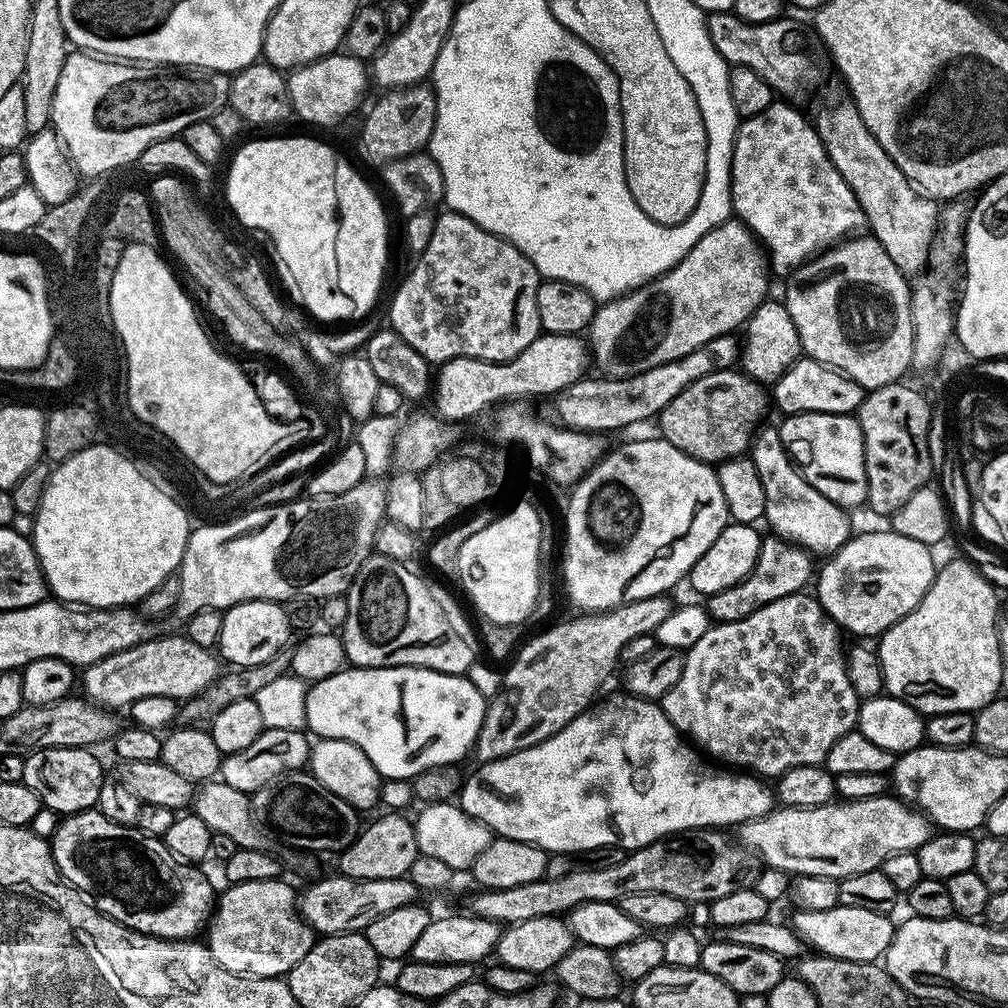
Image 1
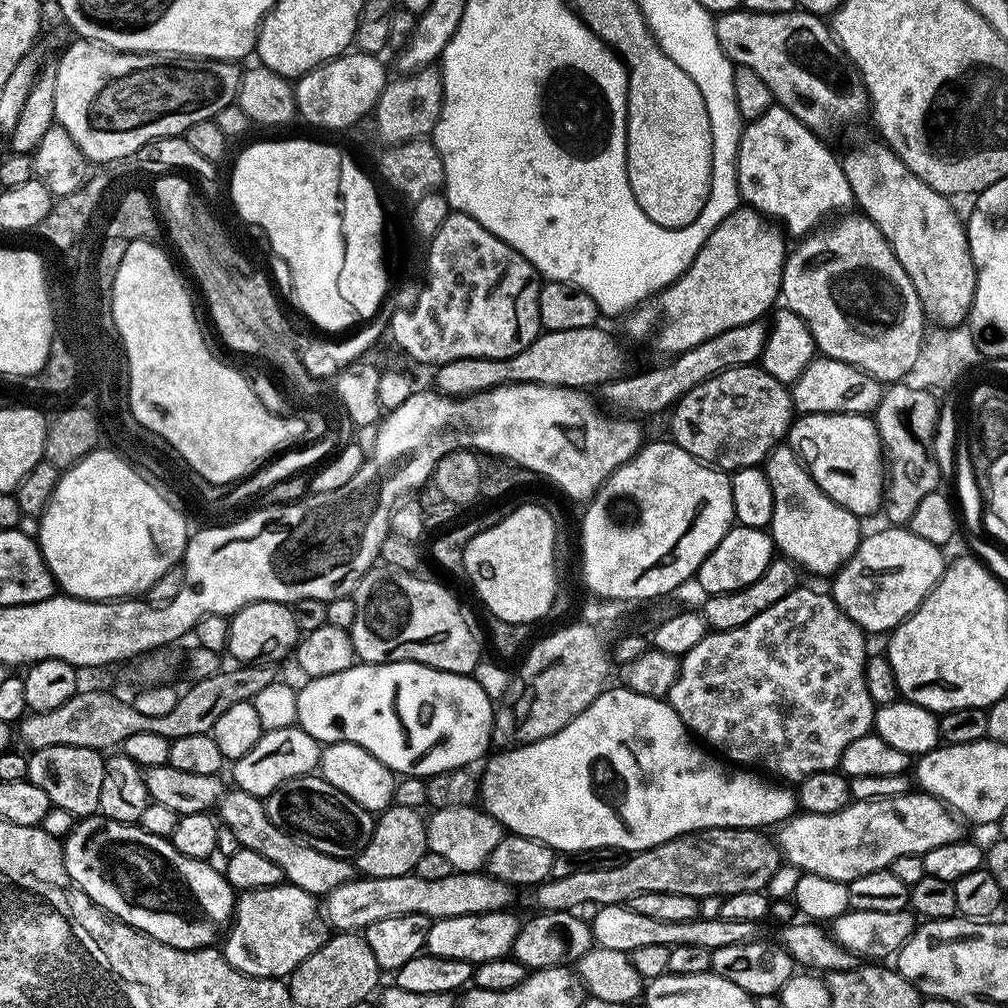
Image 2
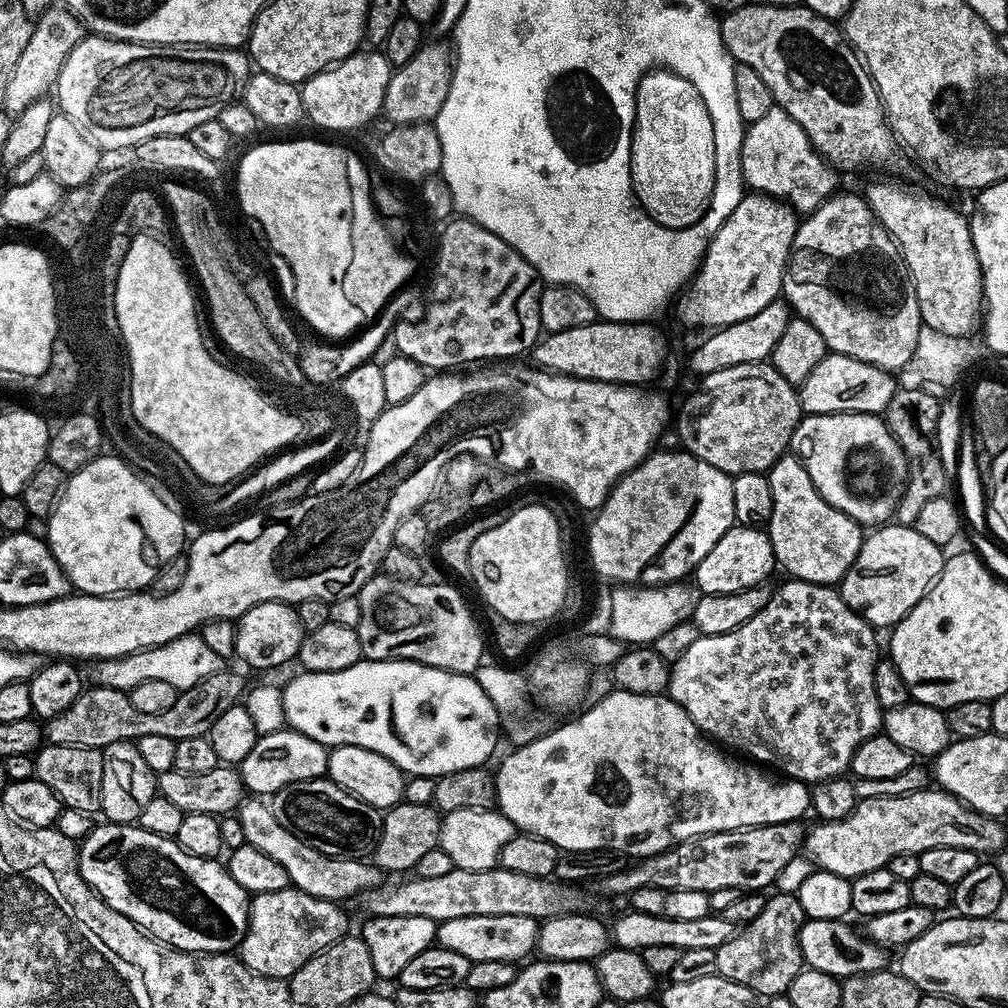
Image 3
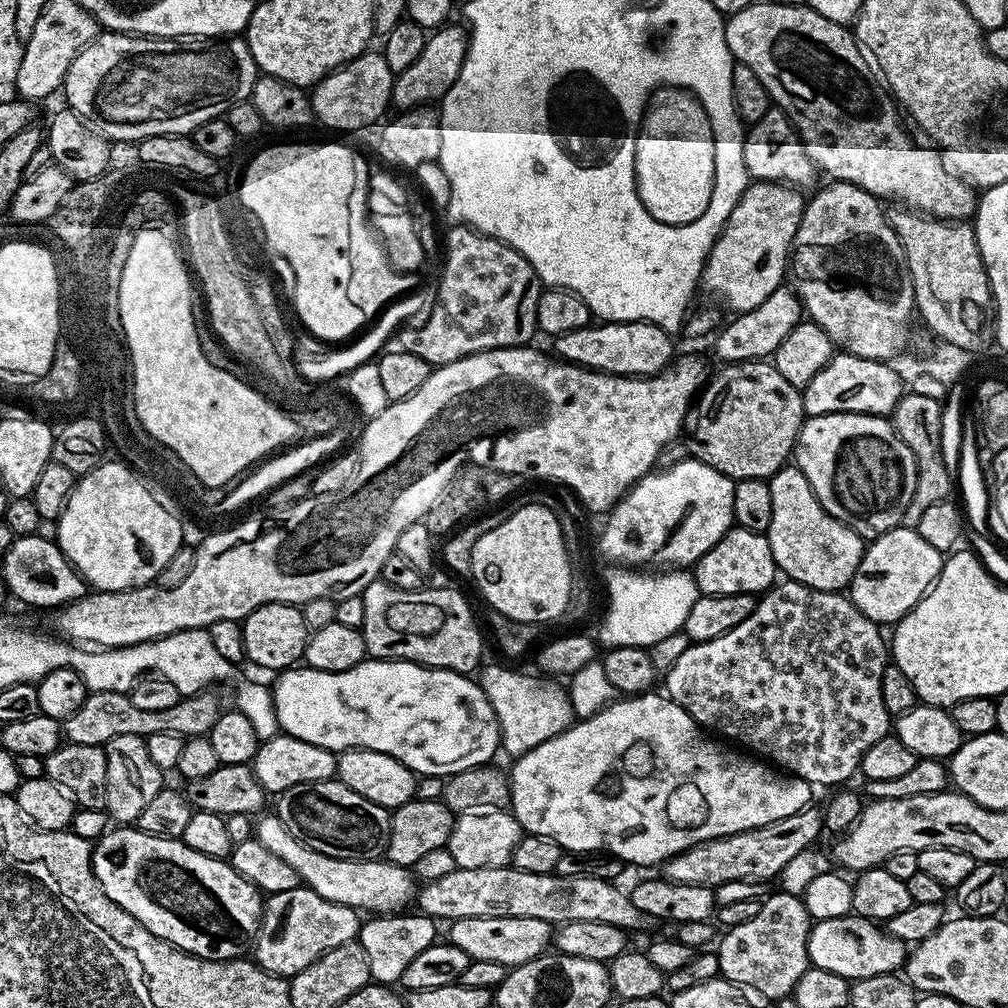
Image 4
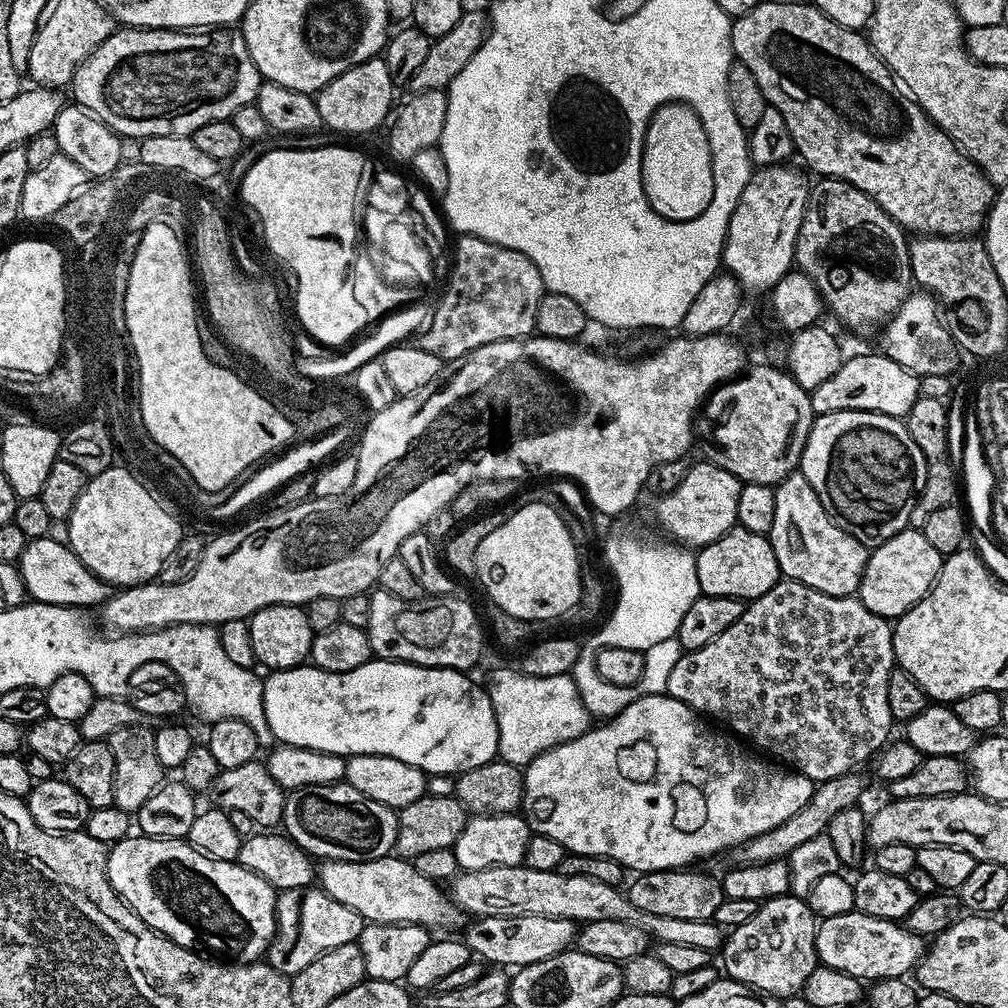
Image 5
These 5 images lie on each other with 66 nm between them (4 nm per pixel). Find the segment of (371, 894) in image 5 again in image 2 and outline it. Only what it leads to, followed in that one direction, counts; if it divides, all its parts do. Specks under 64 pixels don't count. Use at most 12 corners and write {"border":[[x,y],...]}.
{"border":[[225,791],[218,820],[240,847],[278,862],[287,883],[323,898],[353,879],[351,859],[278,830],[264,800]]}

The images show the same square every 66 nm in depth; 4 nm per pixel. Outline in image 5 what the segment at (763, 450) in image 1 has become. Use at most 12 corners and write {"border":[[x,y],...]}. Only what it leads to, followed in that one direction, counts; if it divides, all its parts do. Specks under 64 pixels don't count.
{"border":[[800,471],[775,485],[781,573],[822,594],[859,589],[869,549]]}

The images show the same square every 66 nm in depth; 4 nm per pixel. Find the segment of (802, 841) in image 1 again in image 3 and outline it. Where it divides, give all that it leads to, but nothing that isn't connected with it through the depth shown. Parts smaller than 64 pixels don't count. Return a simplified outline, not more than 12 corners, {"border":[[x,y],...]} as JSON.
{"border":[[948,792],[857,799],[802,848],[855,878],[903,852],[995,854],[997,817]]}

